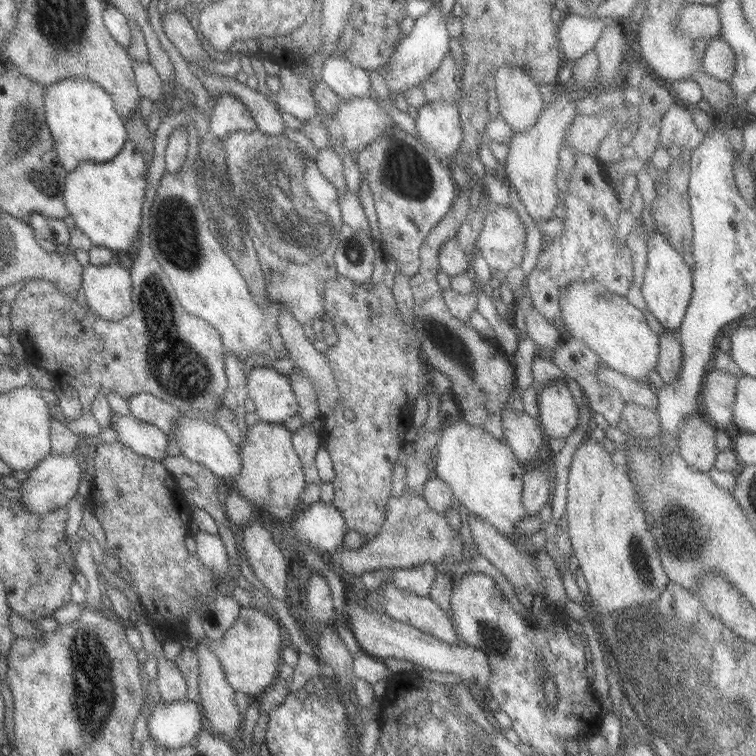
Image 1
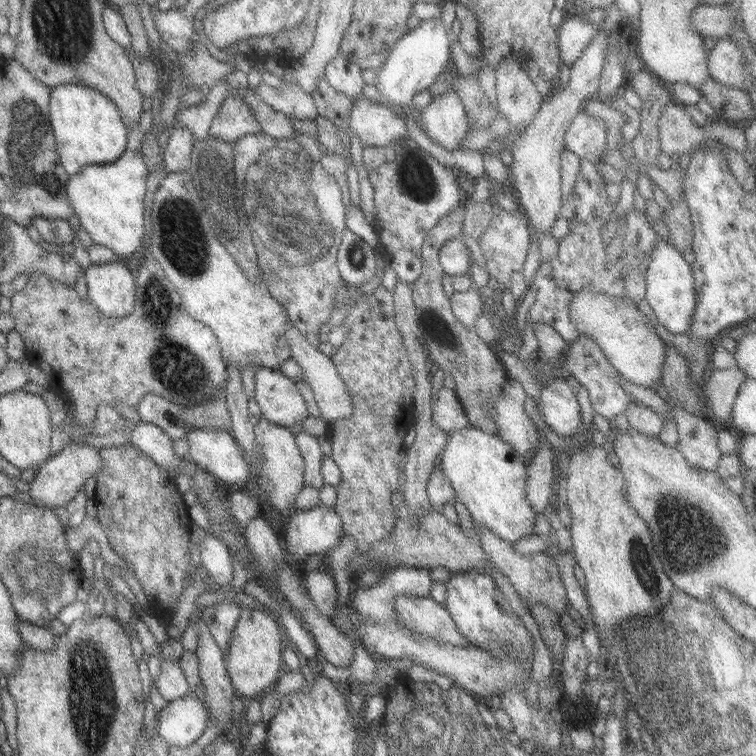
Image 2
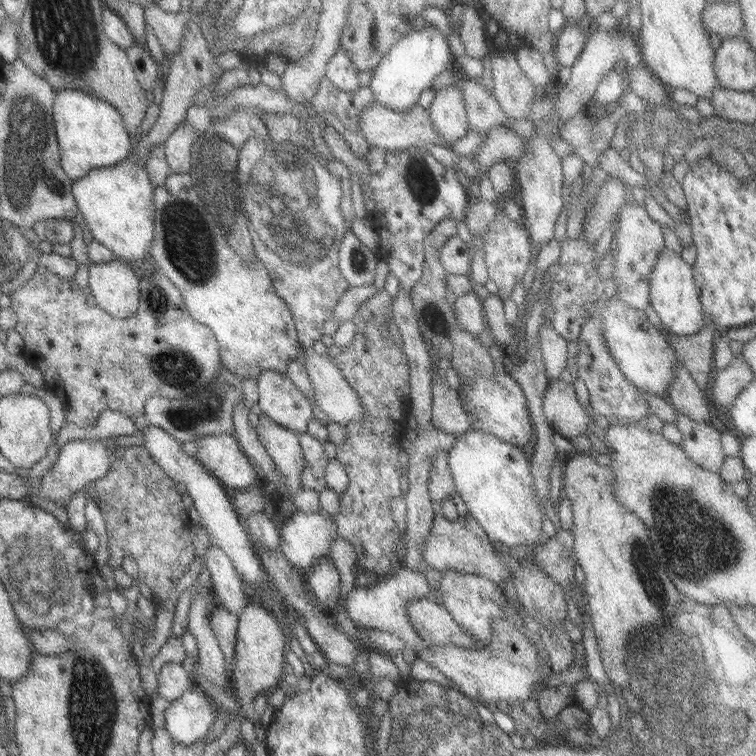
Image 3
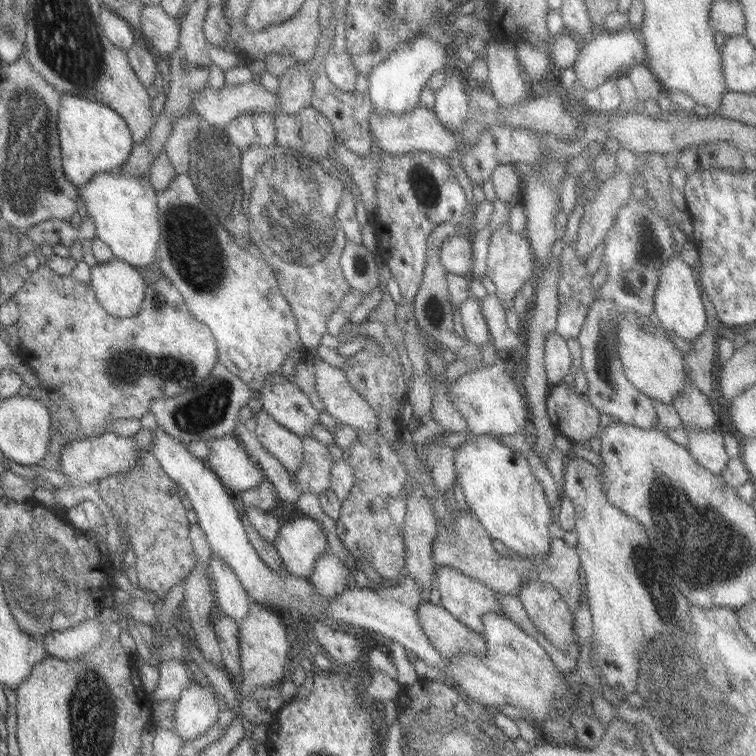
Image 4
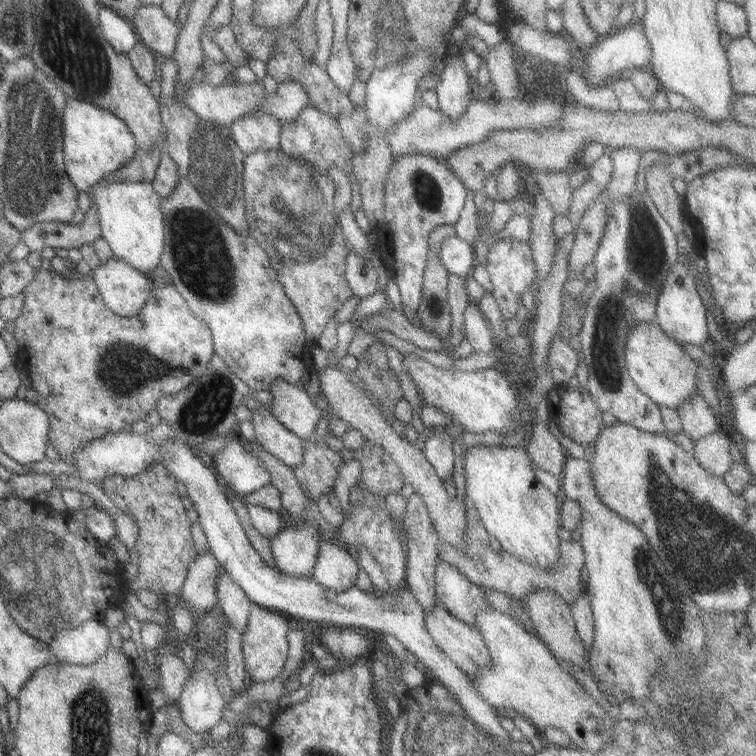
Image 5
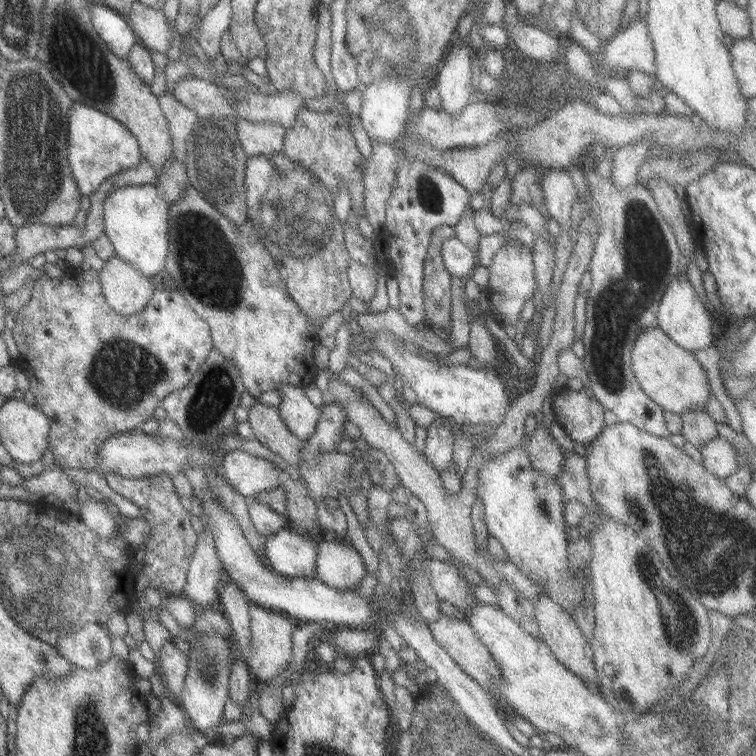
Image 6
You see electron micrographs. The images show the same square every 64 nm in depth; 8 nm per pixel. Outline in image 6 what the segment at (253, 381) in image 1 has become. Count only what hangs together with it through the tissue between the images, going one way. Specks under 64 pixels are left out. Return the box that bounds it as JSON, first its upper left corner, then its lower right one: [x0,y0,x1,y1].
[277,386,321,442]

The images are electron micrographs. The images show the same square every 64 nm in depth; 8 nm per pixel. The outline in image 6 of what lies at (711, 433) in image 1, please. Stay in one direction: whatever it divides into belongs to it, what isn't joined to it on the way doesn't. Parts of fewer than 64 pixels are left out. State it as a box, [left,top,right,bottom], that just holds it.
[699,436,739,482]

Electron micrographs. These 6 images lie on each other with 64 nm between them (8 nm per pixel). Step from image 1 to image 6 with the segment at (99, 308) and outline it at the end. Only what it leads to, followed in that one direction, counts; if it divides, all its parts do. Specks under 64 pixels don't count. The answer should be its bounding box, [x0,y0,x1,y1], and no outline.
[97,256,155,316]

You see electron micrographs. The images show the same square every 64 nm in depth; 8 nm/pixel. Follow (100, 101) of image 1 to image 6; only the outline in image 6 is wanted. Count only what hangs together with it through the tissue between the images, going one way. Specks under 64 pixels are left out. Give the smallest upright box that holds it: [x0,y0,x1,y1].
[67,104,143,196]

